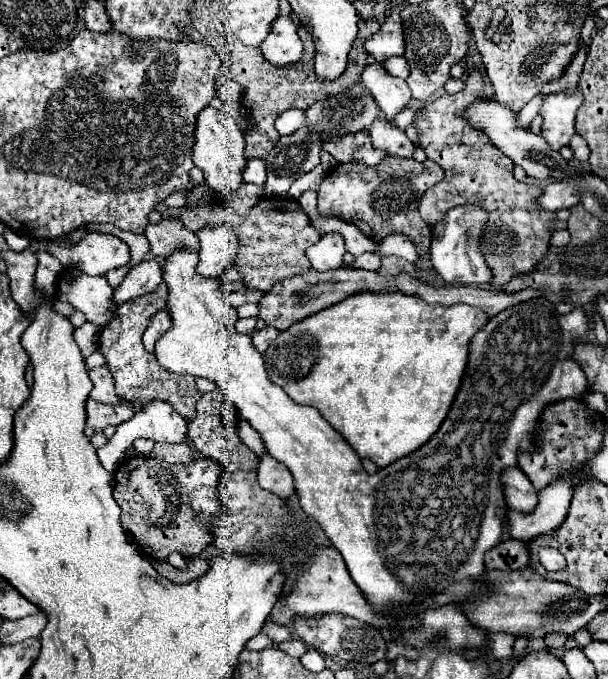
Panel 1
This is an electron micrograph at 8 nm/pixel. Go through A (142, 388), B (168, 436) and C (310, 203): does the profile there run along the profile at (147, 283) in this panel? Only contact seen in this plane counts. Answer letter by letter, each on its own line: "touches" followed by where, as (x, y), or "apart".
A: touches (140, 296)
B: apart
C: apart

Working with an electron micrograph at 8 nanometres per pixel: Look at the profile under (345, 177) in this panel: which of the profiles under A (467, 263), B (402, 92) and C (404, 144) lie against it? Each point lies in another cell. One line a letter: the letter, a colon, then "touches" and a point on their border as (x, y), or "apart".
A: touches (431, 240)
B: apart
C: touches (399, 156)

